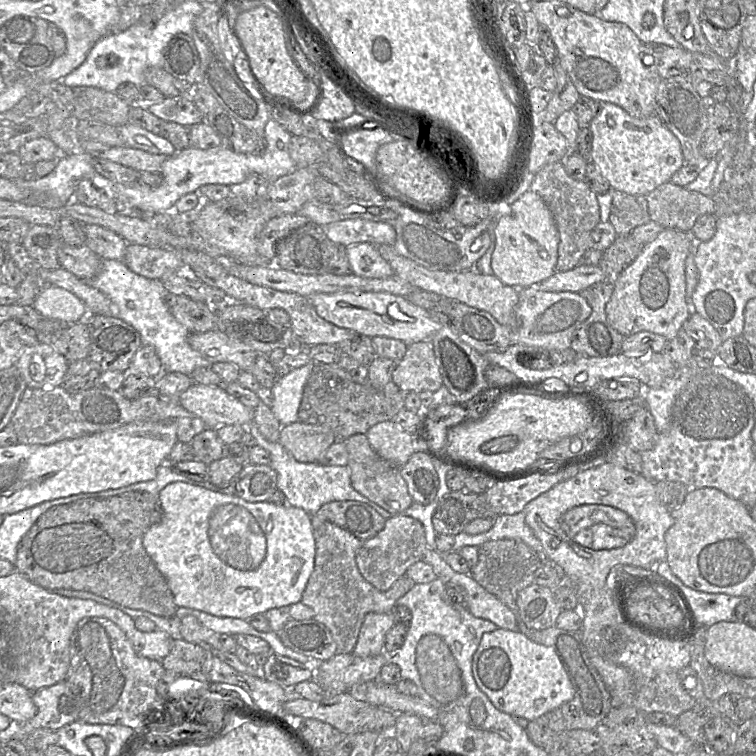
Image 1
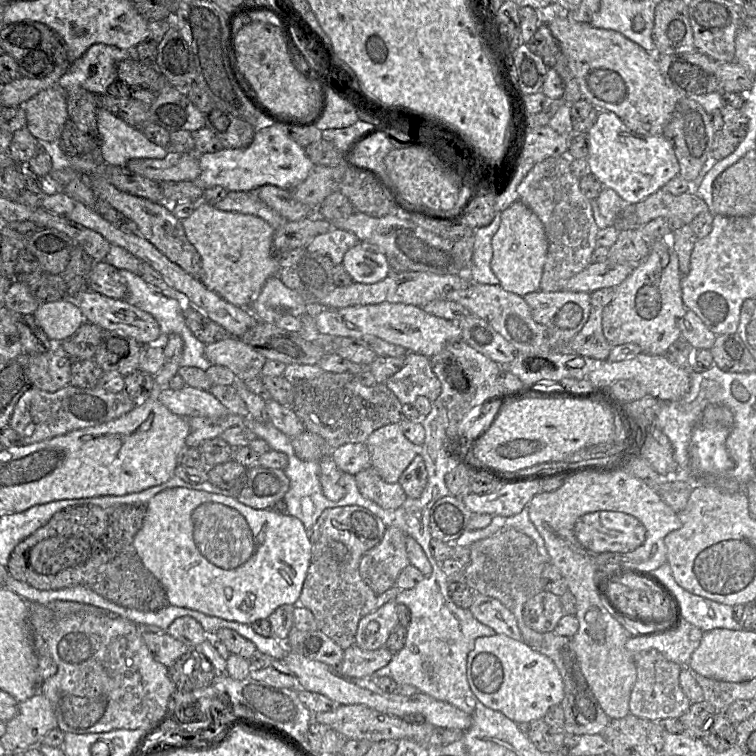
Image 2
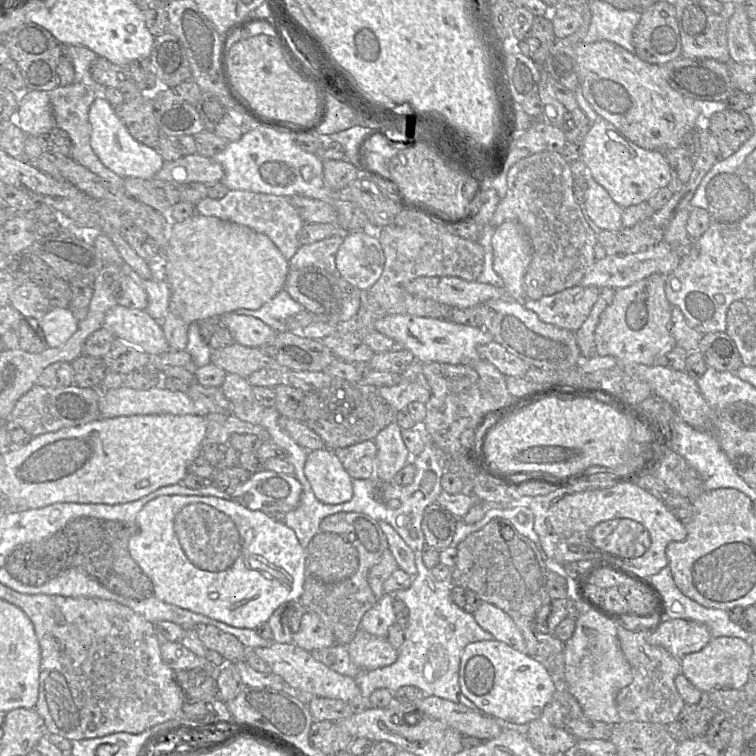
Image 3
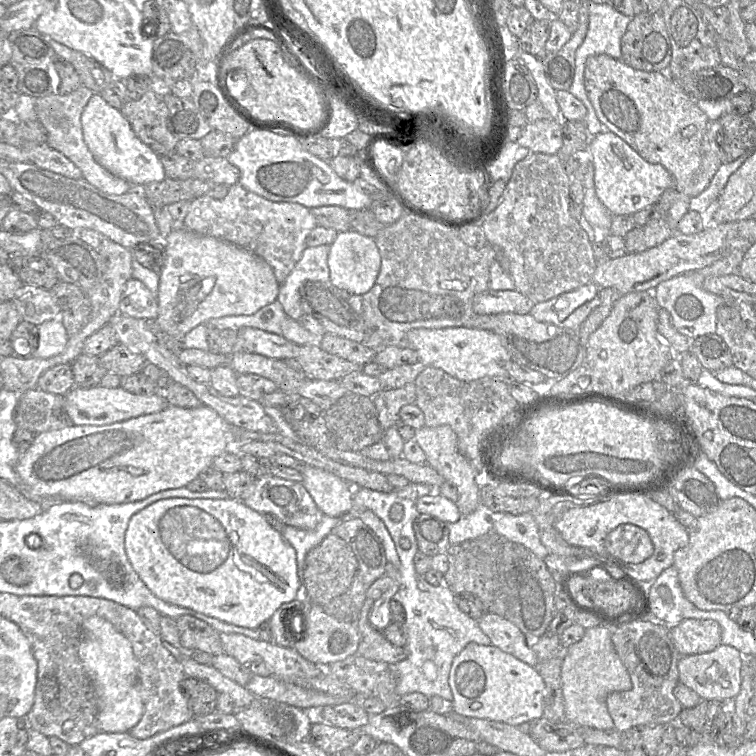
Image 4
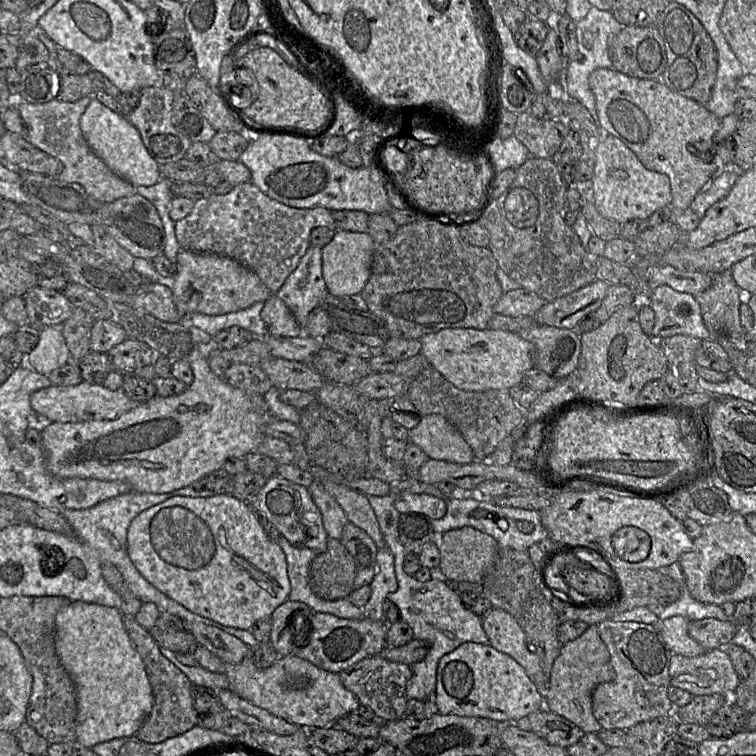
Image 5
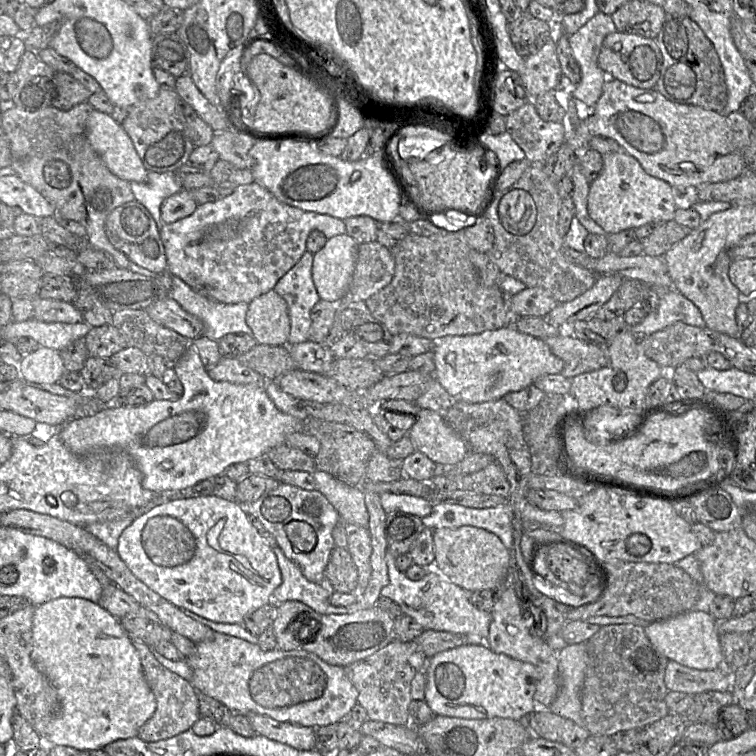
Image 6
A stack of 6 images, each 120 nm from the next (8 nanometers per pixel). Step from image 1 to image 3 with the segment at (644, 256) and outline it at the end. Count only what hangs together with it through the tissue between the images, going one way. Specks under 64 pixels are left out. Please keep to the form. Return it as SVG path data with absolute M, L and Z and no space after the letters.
M653 274L629 287L617 289L614 299L605 308L595 329L598 356L613 356L618 365L659 365L659 360L677 346L672 336L672 305L665 295L667 275Z

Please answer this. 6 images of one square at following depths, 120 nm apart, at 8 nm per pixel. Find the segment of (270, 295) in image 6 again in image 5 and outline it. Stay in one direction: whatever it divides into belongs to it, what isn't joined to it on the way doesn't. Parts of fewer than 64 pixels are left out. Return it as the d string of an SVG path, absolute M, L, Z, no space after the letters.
M276 294L264 302L261 318L272 336L295 338L302 335L302 328L292 312Z

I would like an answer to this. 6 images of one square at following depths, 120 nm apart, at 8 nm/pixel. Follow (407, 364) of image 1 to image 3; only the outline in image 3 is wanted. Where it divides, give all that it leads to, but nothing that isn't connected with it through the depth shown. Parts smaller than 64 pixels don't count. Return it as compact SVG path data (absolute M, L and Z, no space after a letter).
M415 361L401 373L401 379L396 385L378 388L382 398L397 412L407 408L412 402L425 404L429 400L431 389L422 366L422 363Z

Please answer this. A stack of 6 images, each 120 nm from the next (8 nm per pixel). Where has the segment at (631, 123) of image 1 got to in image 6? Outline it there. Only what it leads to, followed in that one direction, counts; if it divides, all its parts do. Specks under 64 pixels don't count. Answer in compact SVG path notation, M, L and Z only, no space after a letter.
M622 149L602 156L603 169L590 184L587 210L608 235L637 229L649 222L673 220L680 203L669 183L646 173L641 164Z

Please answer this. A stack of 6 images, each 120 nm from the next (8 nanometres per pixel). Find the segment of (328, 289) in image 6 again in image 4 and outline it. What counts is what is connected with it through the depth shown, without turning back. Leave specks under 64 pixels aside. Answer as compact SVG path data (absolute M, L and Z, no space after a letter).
M354 230L338 232L328 254L329 281L350 294L363 295L374 285L381 268L381 256L375 239Z

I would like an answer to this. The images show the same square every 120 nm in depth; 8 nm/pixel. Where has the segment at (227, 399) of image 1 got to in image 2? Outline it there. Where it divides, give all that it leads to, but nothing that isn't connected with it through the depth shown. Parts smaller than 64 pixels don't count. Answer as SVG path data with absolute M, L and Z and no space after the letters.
M185 386L179 390L165 388L159 401L172 413L184 418L221 417L229 414L228 409L209 390Z

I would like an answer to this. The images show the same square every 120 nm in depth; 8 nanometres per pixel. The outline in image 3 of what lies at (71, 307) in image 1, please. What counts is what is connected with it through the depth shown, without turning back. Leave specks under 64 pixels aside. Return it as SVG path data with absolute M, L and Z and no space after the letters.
M52 307L40 320L47 347L64 345L75 333L79 322L68 307Z

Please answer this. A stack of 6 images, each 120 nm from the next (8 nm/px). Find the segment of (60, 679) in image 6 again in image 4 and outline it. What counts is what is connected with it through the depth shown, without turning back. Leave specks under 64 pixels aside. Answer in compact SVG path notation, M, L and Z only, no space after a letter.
M92 616L82 625L78 656L94 687L99 731L128 732L141 720L144 713L143 701L136 690L138 662L130 641L109 621Z

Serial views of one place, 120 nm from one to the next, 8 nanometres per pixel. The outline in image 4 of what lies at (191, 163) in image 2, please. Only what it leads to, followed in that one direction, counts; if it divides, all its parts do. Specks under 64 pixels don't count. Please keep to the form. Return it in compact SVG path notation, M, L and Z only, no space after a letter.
M204 157L193 163L193 178L232 186L239 182L240 170L223 157Z

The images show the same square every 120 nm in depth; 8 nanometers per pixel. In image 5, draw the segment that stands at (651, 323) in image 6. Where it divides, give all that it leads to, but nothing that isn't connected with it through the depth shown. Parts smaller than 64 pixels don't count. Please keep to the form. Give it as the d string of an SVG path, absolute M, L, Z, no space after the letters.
M661 285L653 288L648 304L655 314L650 336L652 339L674 335L688 335L701 340L714 339L714 334L703 322L700 305L694 295Z

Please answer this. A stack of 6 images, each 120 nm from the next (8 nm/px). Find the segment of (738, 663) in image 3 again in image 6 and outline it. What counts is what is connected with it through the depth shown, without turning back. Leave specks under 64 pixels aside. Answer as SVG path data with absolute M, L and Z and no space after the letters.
M669 660L664 682L668 691L690 695L708 691L731 691L733 671L725 660L713 670L693 669Z

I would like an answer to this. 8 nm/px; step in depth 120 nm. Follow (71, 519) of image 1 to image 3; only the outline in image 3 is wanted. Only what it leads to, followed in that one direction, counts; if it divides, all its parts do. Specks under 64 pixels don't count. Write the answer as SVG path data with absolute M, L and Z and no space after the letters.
M79 517L68 522L53 536L16 548L4 568L19 582L39 587L70 568L79 568L96 579L112 593L133 600L145 600L154 595L151 579L129 553L129 540L135 526L96 517Z

